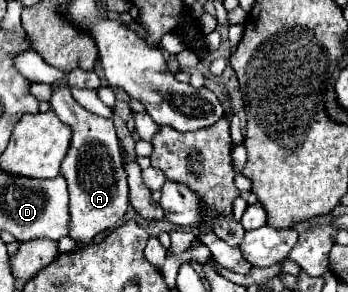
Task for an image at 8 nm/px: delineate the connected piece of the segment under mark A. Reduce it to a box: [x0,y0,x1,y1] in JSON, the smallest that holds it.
[50,87,128,245]

